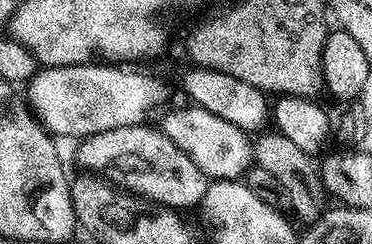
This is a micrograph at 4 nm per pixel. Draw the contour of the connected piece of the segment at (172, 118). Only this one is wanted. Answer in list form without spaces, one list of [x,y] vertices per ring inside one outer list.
[[[189,107],[165,113],[167,116],[160,121],[163,134],[172,138],[172,142],[176,142],[176,146],[180,146],[180,150],[184,150],[184,154],[188,154],[188,158],[192,158],[192,162],[196,162],[196,166],[200,166],[202,173],[211,181],[245,177],[252,167],[251,137],[204,108]]]

